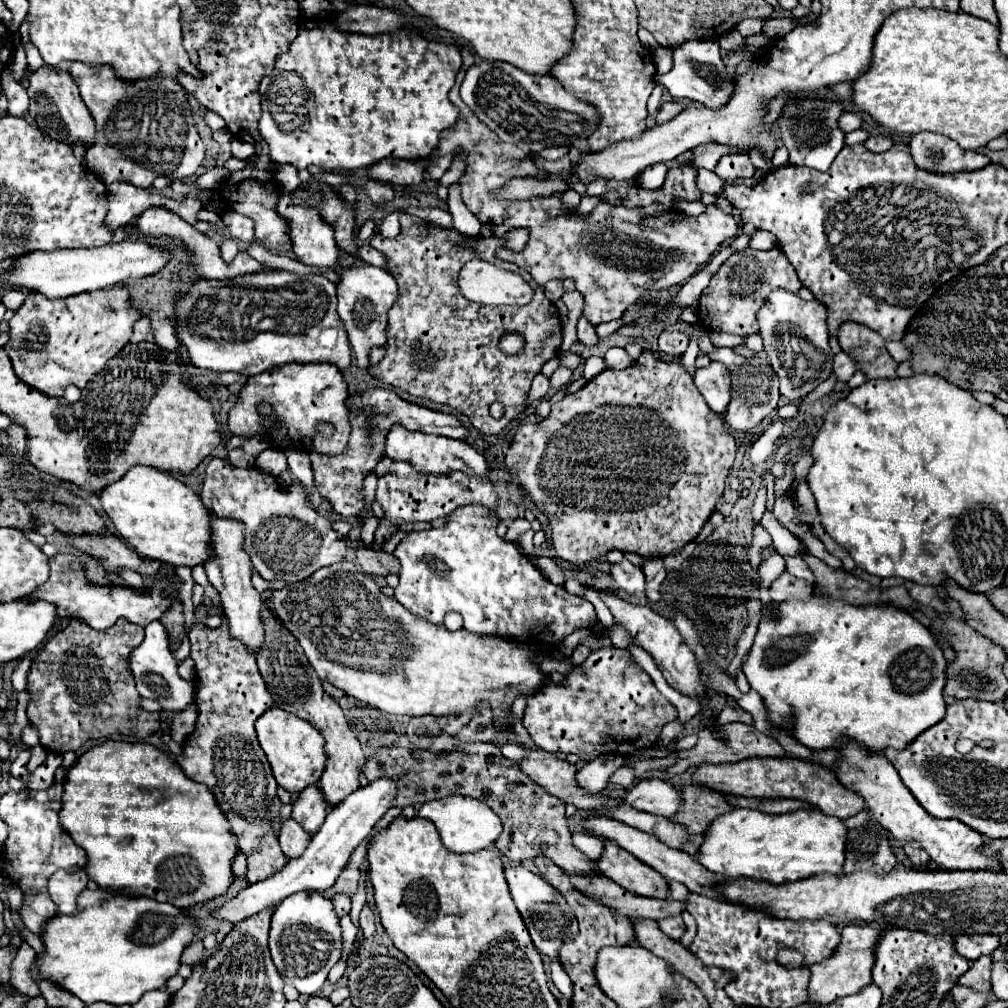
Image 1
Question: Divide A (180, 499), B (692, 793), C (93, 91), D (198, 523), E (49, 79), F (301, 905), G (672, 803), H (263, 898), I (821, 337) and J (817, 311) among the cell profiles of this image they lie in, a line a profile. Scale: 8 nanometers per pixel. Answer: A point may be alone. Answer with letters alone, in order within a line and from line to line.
A D
B
C
E
F
G
H
I J

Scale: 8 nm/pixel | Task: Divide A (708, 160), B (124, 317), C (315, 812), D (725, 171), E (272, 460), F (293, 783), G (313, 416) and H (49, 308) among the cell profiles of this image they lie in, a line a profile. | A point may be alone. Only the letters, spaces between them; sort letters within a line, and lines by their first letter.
A
B H
C
D
E
F
G

